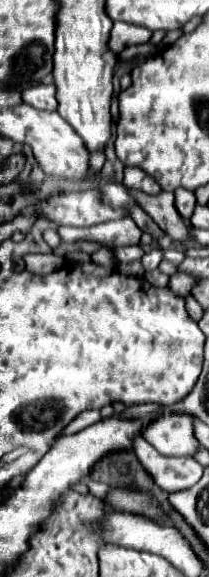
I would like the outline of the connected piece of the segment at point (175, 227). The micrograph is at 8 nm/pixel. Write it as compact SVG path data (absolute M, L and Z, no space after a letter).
M129 189L129 193L135 197L135 203L139 203L139 207L175 241L191 239L189 221L177 213L173 193L161 191L159 195L147 195L137 189Z

